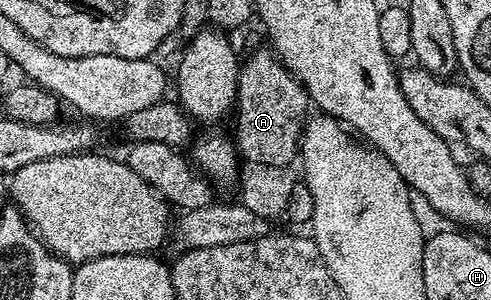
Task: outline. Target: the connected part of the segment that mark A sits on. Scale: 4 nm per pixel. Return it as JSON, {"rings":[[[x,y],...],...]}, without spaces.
{"rings":[[[268,48],[254,50],[241,65],[242,93],[236,105],[237,153],[259,167],[268,165],[286,168],[299,155],[299,138],[303,118],[310,108],[305,88]]]}

